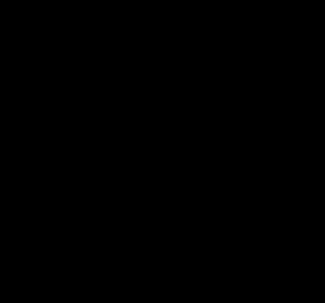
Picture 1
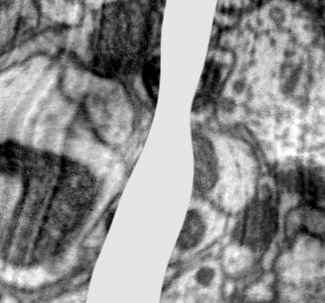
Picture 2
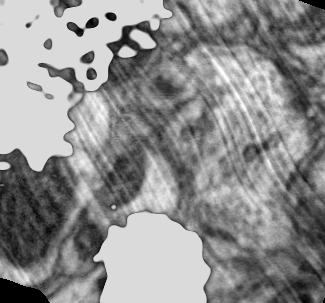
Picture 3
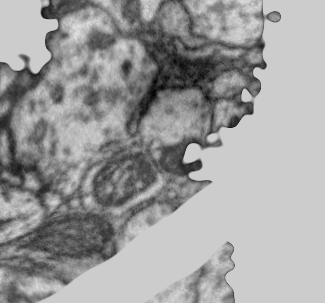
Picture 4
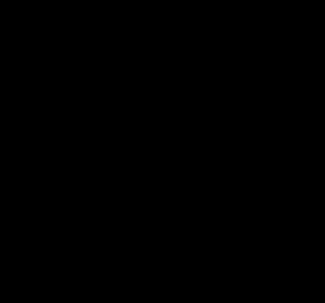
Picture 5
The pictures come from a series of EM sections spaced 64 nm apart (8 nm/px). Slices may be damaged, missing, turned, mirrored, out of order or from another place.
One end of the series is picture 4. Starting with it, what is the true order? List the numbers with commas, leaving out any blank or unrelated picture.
4, 2, 3

